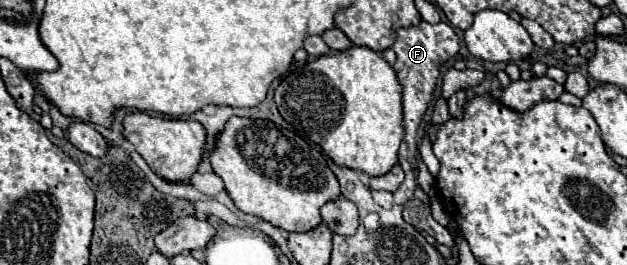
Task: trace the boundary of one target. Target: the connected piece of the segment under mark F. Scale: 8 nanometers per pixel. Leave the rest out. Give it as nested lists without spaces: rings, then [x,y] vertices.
[[[421,21],[419,25],[397,29],[397,39],[393,43],[393,51],[397,55],[397,61],[393,63],[393,71],[397,73],[397,79],[399,79],[399,83],[403,87],[403,127],[405,127],[405,141],[409,145],[409,149],[415,153],[415,159],[419,163],[417,181],[419,181],[421,189],[427,195],[435,195],[435,179],[429,175],[427,167],[419,159],[415,137],[417,137],[417,127],[419,127],[419,123],[421,123],[427,107],[429,107],[429,101],[433,97],[433,91],[435,91],[435,85],[437,85],[437,77],[441,73],[439,71],[441,65],[459,51],[459,37],[451,29],[451,25],[447,25],[447,23],[431,25],[427,21]]]

